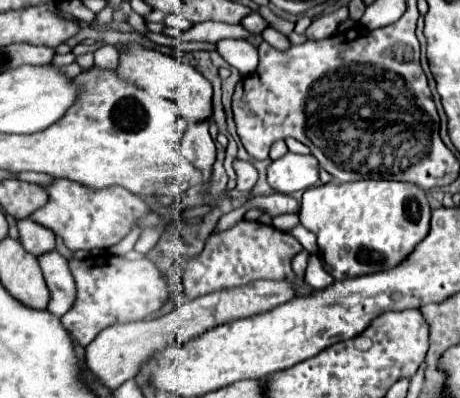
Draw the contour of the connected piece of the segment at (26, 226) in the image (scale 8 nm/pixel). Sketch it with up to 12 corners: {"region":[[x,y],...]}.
{"region":[[20,219],[20,243],[34,257],[54,251],[54,233]]}

